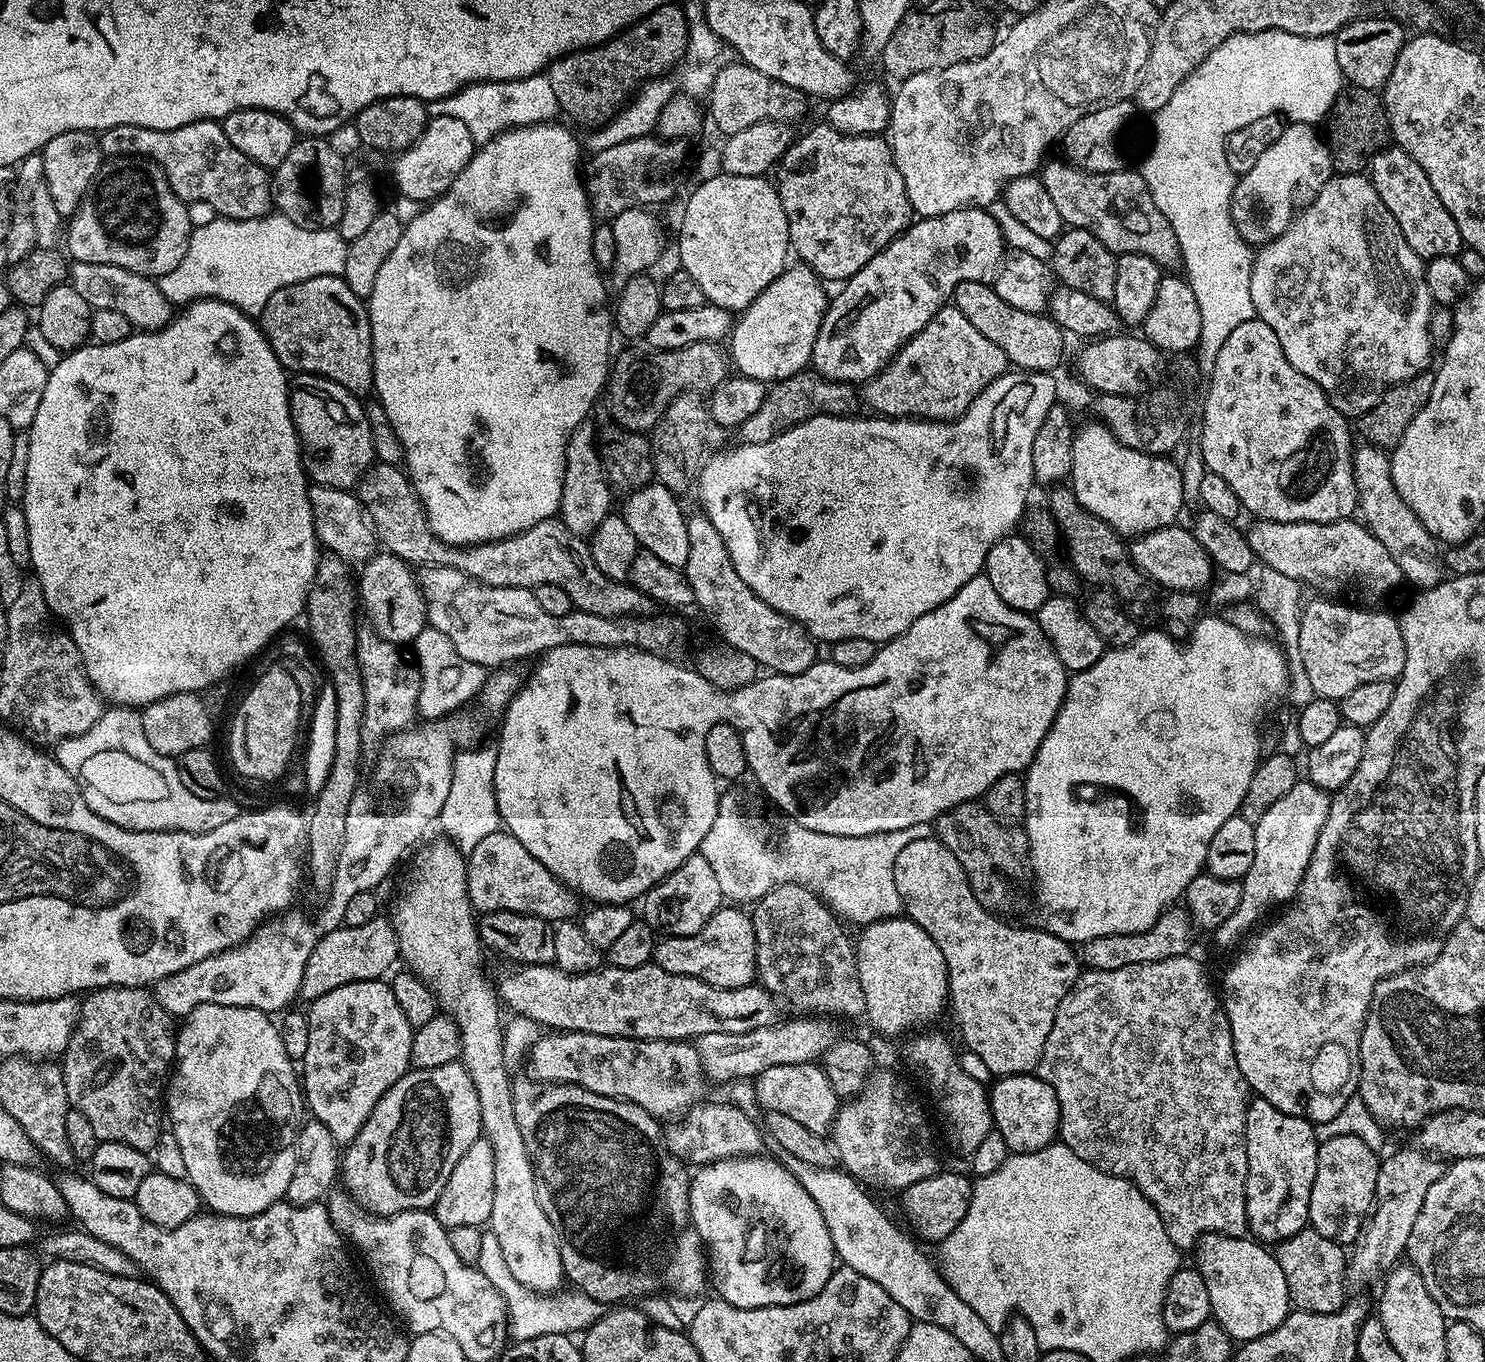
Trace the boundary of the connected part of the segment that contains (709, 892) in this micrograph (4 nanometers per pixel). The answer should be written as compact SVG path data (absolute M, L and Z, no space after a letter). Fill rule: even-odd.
M694 855L686 858L678 870L670 873L662 882L658 882L642 898L644 923L651 926L652 931L664 936L689 936L698 934L706 922L725 903L722 889L718 887L718 878L706 858Z

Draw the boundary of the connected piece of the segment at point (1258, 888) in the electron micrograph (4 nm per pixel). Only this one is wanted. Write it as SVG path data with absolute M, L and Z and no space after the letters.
M1300 778L1283 798L1278 798L1278 802L1262 814L1255 824L1254 863L1242 881L1242 902L1238 902L1238 910L1234 910L1214 933L1214 939L1222 947L1235 949L1235 944L1240 939L1241 943L1269 915L1271 908L1279 909L1295 897L1306 866L1310 866L1314 846L1318 846L1318 834L1322 834L1322 826L1326 826L1326 814L1330 814L1331 805L1330 793L1314 786L1311 780Z

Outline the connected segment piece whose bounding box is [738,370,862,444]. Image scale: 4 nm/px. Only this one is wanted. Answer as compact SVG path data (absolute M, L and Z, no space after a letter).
M805 370L799 372L797 376L777 380L768 388L762 406L758 406L758 410L740 424L739 439L746 444L765 444L770 442L770 438L791 428L797 428L804 420L815 416L850 416L859 409L856 407L861 407L861 404L861 397L853 385L840 384L837 380L825 380L823 376Z

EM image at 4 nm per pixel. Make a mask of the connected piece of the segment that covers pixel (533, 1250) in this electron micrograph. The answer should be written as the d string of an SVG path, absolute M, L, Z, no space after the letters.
M448 838L442 840L429 839L415 853L416 861L412 864L412 877L404 888L404 893L396 900L390 919L396 931L396 941L400 947L399 959L404 960L403 967L412 972L436 996L437 1005L452 1021L460 1027L462 1046L459 1063L470 1074L474 1088L478 1090L478 1110L482 1110L483 1139L490 1142L494 1150L494 1210L490 1212L488 1224L498 1243L502 1246L503 1257L510 1266L518 1282L529 1290L552 1294L565 1283L562 1254L560 1253L560 1235L550 1222L546 1210L542 1210L542 1202L538 1202L536 1175L530 1162L530 1154L526 1154L526 1142L522 1142L522 1130L518 1126L518 1118L514 1118L514 1098L508 1064L504 1061L506 1049L503 1046L504 1024L500 1012L502 1004L491 979L484 977L484 968L480 965L482 945L478 931L478 920L468 897L468 866L465 855Z

